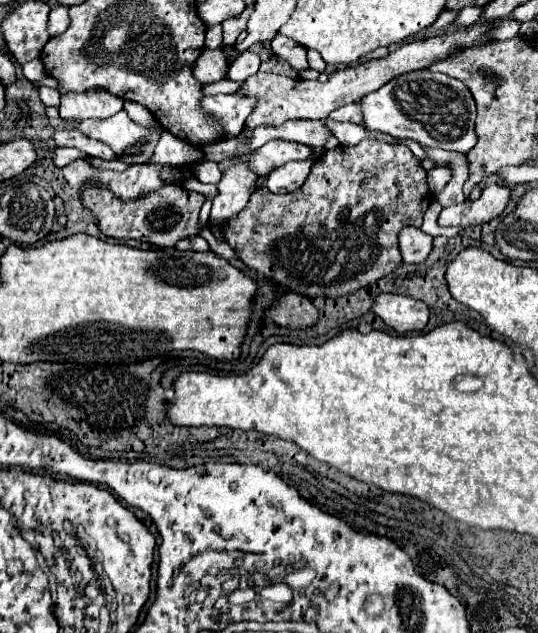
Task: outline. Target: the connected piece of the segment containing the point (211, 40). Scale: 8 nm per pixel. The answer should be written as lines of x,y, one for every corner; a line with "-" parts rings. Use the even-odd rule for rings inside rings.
210,27
206,33
206,49
222,47
222,27

